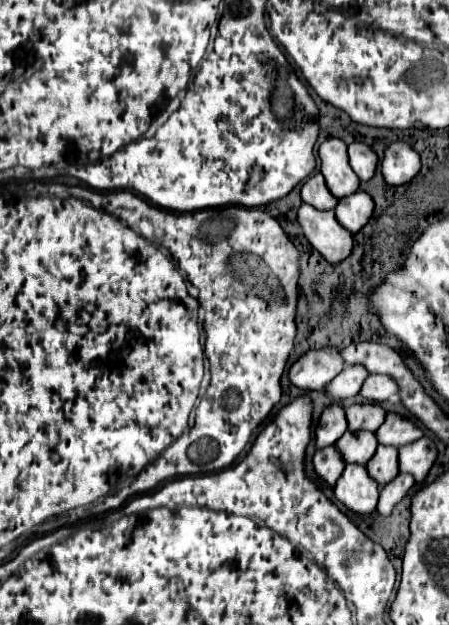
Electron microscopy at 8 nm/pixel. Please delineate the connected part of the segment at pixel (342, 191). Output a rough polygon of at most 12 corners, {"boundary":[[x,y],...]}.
{"boundary":[[341,139],[319,145],[321,173],[341,199],[357,191]]}

